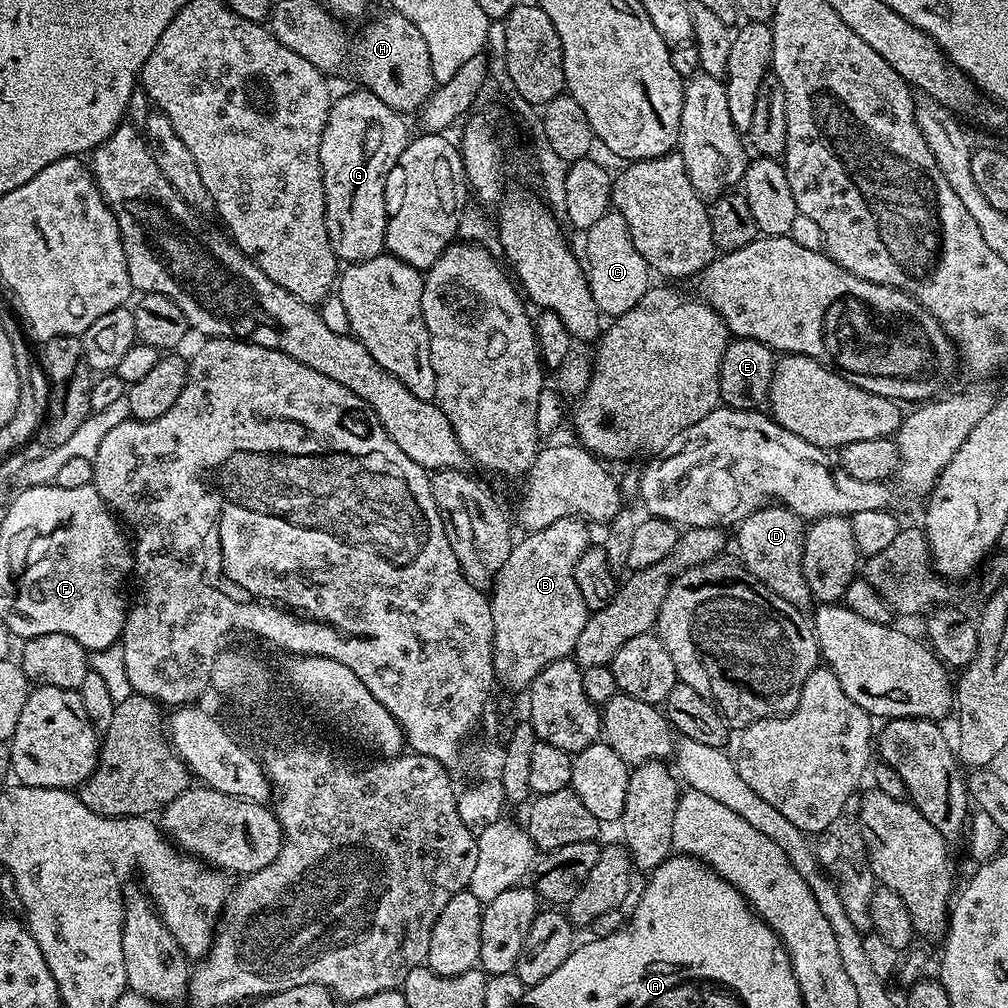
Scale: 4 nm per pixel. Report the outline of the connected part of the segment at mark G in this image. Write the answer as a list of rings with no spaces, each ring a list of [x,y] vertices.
[[[367,90],[348,92],[331,101],[326,130],[322,130],[320,165],[324,175],[324,209],[326,210],[326,230],[332,243],[337,261],[357,264],[381,255],[385,251],[384,235],[388,211],[384,195],[386,178],[398,162],[402,150],[406,150],[410,139],[408,124],[403,115],[382,102],[381,98]]]

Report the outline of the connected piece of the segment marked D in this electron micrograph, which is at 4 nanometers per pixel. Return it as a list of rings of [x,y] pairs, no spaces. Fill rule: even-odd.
[[[765,506],[751,512],[740,521],[736,532],[736,544],[740,547],[739,559],[774,594],[786,598],[795,608],[807,609],[814,597],[804,573],[804,534],[805,521],[783,506]]]

